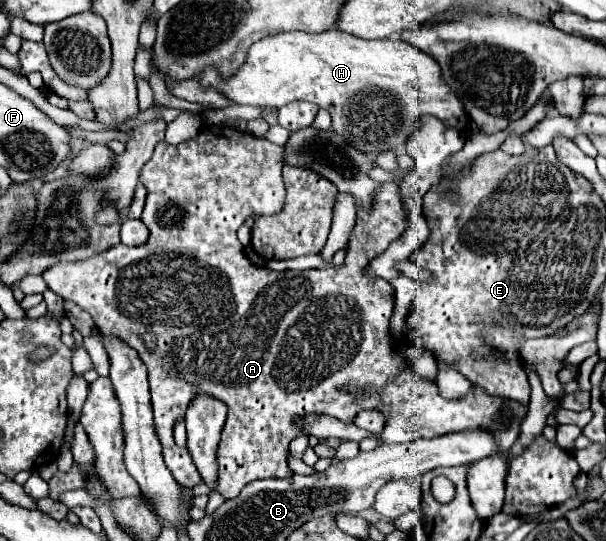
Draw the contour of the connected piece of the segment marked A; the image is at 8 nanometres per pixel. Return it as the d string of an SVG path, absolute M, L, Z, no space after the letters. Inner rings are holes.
M207 125L207 131L189 143L157 143L153 157L145 163L139 177L139 183L147 189L147 203L141 219L151 231L149 241L131 249L118 244L85 261L57 263L43 273L51 291L65 301L77 303L93 317L95 327L103 335L123 339L123 343L133 347L145 363L149 371L155 431L161 439L165 465L177 483L183 487L195 487L199 483L199 471L195 469L189 451L185 447L177 447L173 441L175 421L185 415L189 401L199 393L209 393L229 407L217 449L216 490L225 499L239 495L239 491L255 479L293 475L287 465L287 449L291 439L303 433L297 427L295 417L309 413L325 413L345 423L353 423L353 417L359 411L377 409L386 417L380 435L380 440L386 444L415 441L421 437L433 439L467 429L485 429L497 439L497 453L509 451L517 441L521 421L527 415L525 405L491 397L477 385L473 385L463 399L445 399L439 395L437 385L415 375L409 363L403 363L399 351L393 347L389 327L395 303L393 287L385 279L363 275L363 267L373 257L381 255L407 227L407 213L401 207L399 187L395 183L381 185L373 213L357 213L357 225L347 247L349 253L341 267L277 273L257 267L247 259L243 245L235 235L231 235L231 223L245 223L251 215L273 215L281 211L285 185L279 153L279 145L251 133L239 133L229 125ZM145 331L153 331L159 339L155 353L145 351L145 345L139 339ZM503 407L511 407L513 411L509 423L505 429L491 429L491 425L501 419Z

